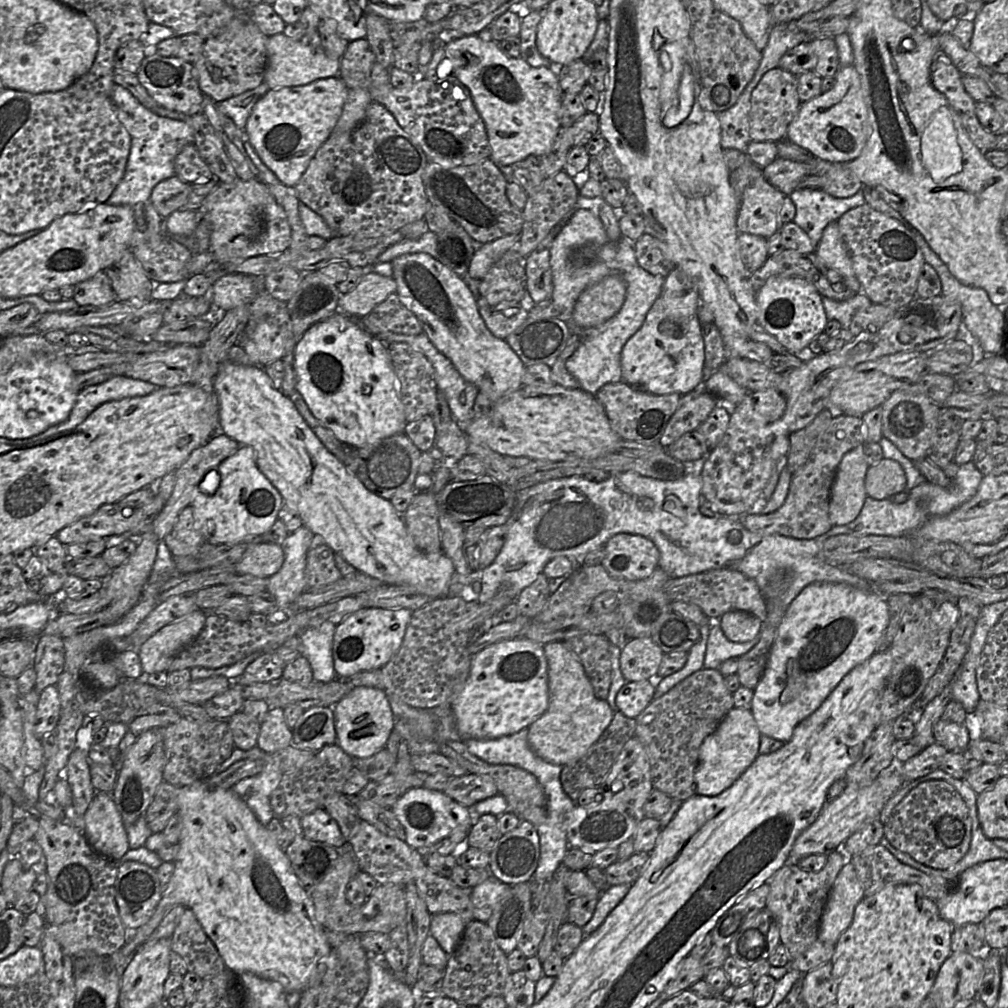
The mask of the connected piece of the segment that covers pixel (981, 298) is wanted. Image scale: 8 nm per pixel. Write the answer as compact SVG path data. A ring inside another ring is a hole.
M920 233L915 234L917 235L917 240L921 247L925 262L936 270L941 280L941 295L952 301L957 301L961 305L963 313L963 329L966 334L965 336L968 336L971 340L977 341L986 355L1000 354L1004 309L994 305L984 289L968 286L957 280L951 274L946 264L930 248L924 237L920 235Z

